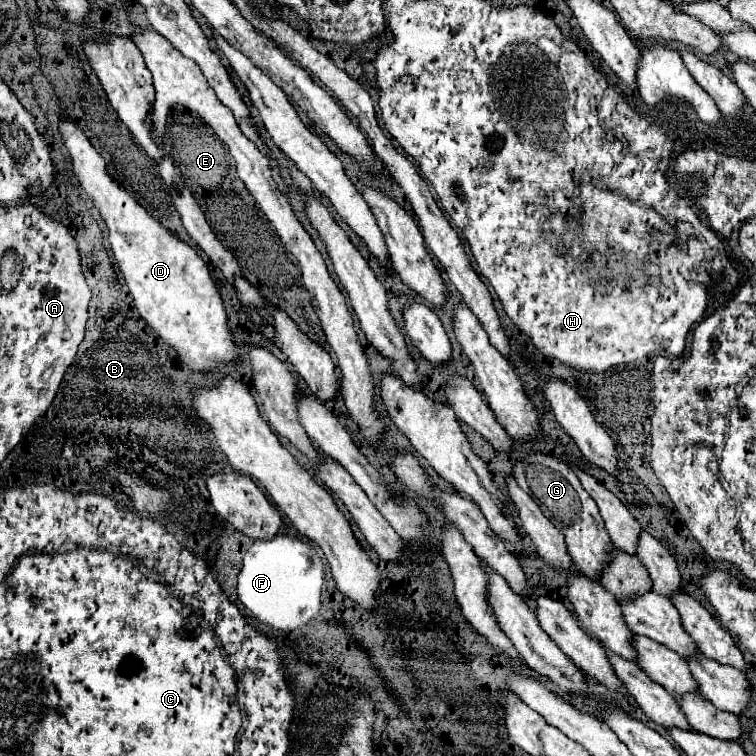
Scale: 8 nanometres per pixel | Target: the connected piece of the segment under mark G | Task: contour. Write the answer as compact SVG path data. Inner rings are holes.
M529 452L523 460L513 464L511 472L517 484L543 508L545 516L557 526L557 530L563 532L573 564L583 570L583 574L591 574L591 578L597 580L601 568L607 562L607 550L611 548L611 542L597 504L583 490L575 472L559 458L543 452Z

